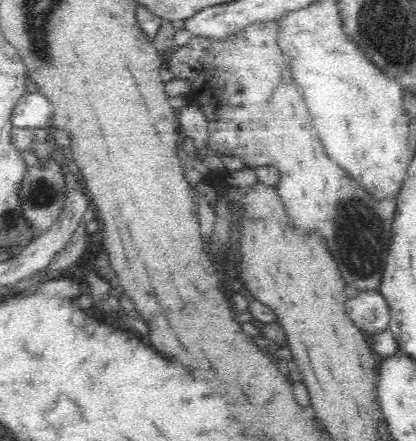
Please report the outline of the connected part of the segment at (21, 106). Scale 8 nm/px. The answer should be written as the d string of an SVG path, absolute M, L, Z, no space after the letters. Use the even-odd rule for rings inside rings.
M38 91L24 93L18 100L11 116L11 123L16 128L47 128L51 120L51 107L45 96Z

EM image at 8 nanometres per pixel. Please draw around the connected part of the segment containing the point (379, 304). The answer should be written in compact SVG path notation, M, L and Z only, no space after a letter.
M379 289L350 292L345 311L366 336L382 332L389 325L388 303Z

